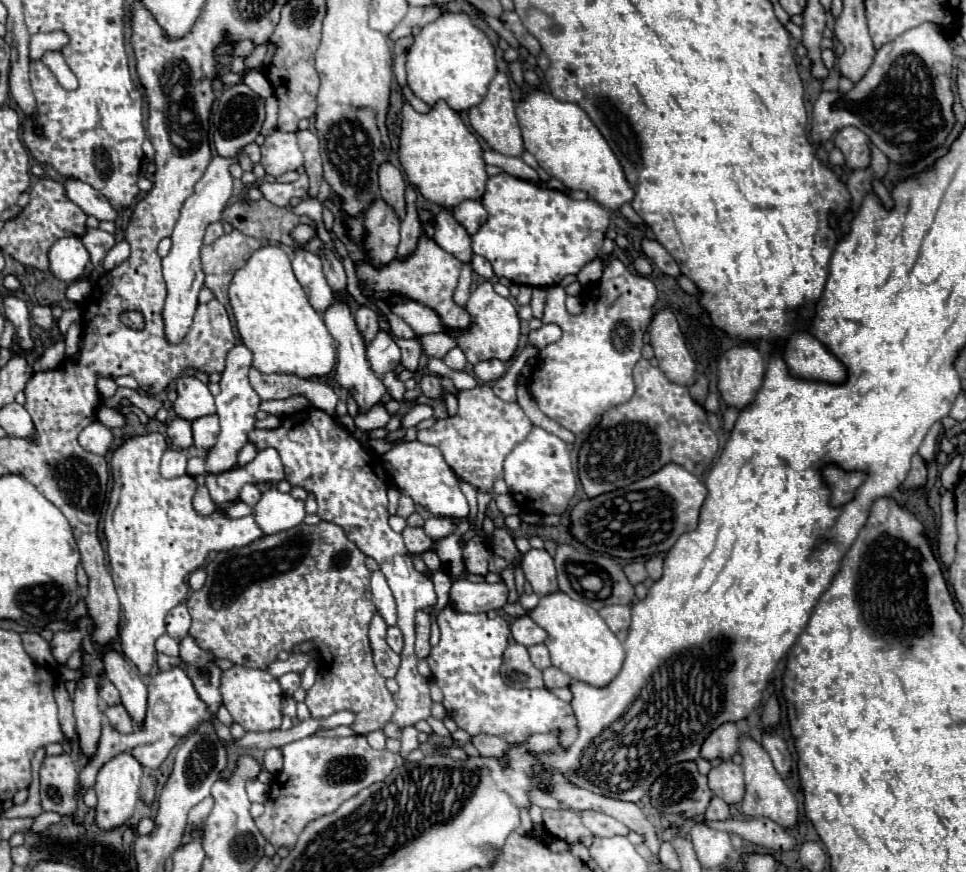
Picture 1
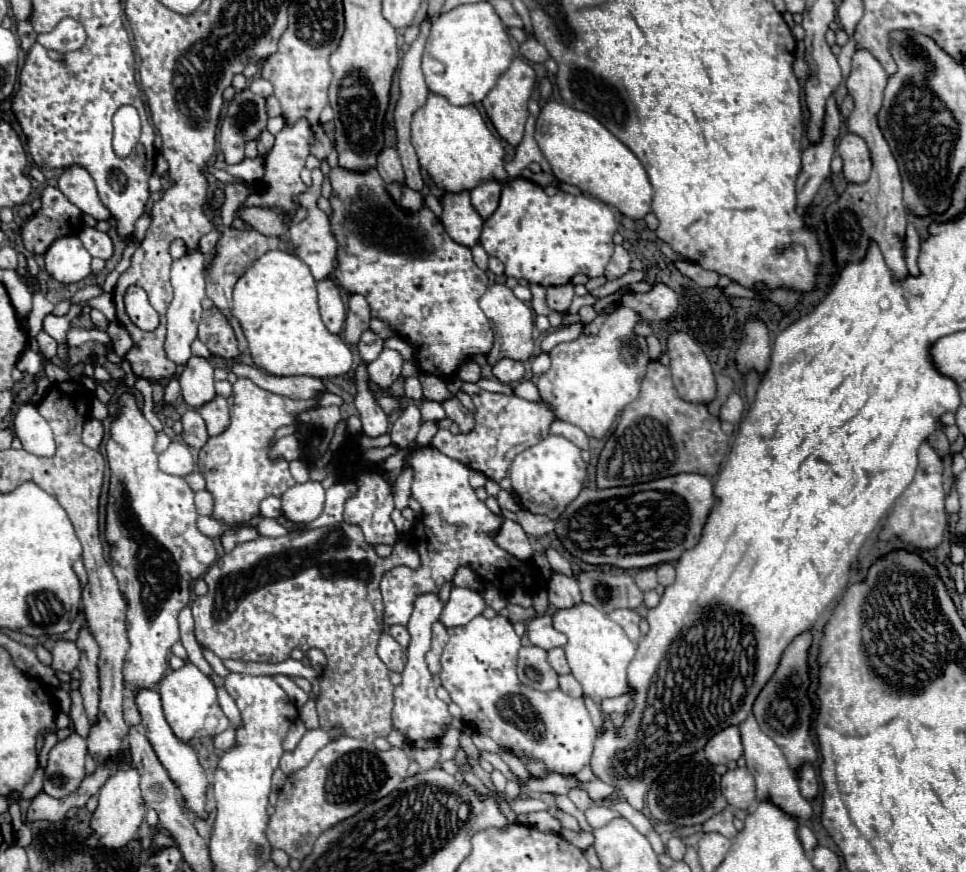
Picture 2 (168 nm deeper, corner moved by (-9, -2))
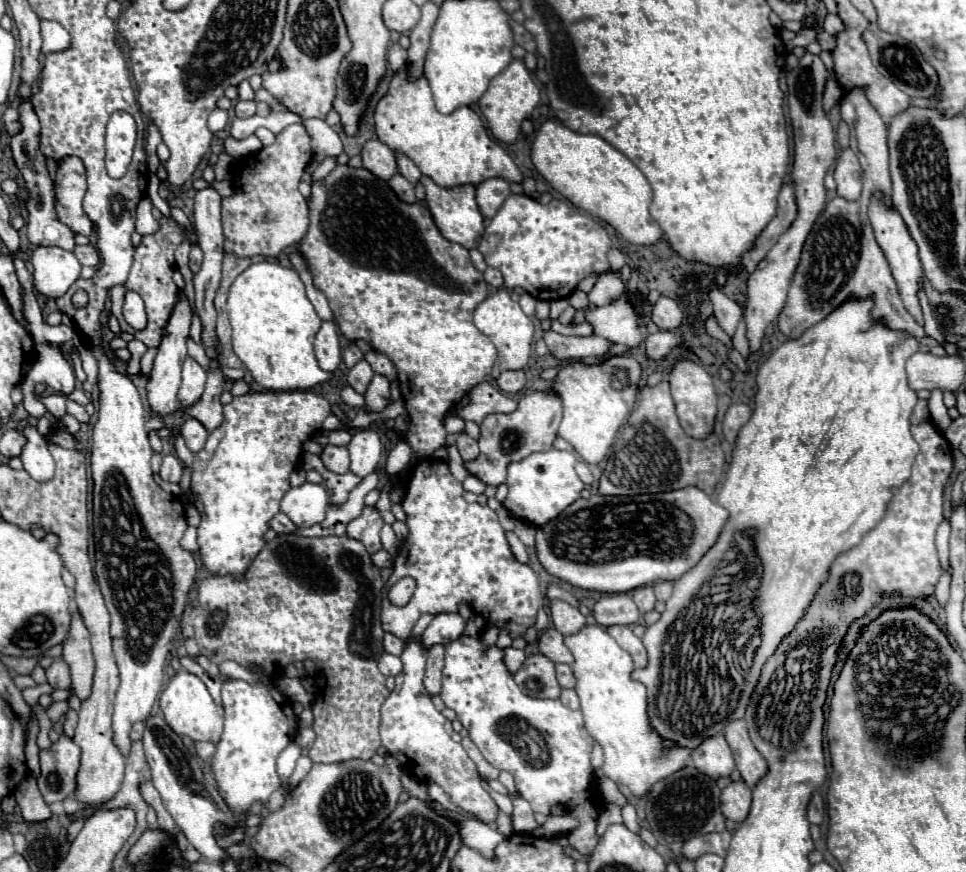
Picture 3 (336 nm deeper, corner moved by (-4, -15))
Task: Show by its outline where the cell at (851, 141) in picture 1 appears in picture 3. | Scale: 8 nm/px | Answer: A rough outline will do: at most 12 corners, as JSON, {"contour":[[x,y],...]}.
{"contour":[[851,149],[835,165],[837,195],[849,201],[861,195],[861,167]]}

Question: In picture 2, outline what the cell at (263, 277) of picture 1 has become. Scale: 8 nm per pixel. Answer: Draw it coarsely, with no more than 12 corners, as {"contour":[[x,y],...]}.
{"contour":[[262,254],[232,316],[272,376],[352,368],[294,254]]}

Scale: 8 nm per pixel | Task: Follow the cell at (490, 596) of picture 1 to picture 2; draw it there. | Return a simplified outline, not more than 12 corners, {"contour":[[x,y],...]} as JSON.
{"contour":[[454,586],[440,622],[464,626],[486,608],[478,592]]}

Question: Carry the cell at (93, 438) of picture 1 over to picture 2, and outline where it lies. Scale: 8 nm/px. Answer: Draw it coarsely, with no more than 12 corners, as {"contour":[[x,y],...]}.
{"contour":[[90,418],[84,424],[82,442],[98,450],[104,428]]}

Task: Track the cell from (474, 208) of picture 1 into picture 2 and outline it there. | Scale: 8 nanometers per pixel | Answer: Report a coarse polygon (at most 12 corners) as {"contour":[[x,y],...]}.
{"contour":[[480,182],[472,204],[486,220],[500,202],[502,184]]}

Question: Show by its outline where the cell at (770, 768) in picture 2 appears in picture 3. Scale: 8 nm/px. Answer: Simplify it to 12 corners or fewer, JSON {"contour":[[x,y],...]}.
{"contour":[[745,721],[729,723],[723,735],[749,787],[769,771],[751,743]]}

